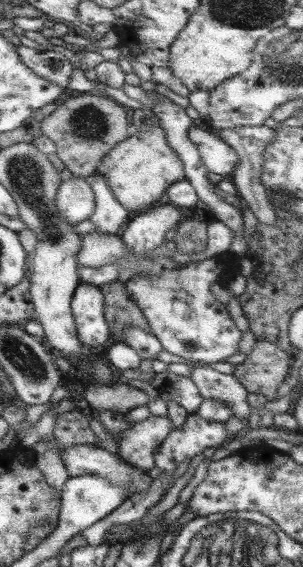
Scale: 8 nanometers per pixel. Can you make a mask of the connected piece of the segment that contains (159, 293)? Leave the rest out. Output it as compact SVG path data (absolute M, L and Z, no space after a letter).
M225 251L222 255L214 255L205 259L188 257L187 261L180 263L172 271L164 271L162 275L136 275L123 282L130 300L138 306L144 315L146 322L151 328L161 347L166 353L180 358L202 363L223 362L224 359L238 352L238 341L241 332L236 328L233 320L225 309L225 304L220 303L212 297L210 284L219 284L227 287L227 283L232 275L236 274L236 263L238 258Z

